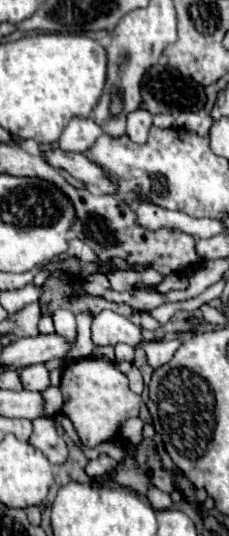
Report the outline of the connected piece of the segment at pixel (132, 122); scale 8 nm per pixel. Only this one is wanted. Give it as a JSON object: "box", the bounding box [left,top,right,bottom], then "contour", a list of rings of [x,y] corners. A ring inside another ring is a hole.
{"box":[126,110,152,142],"contour":[[[134,110],[128,114],[128,124],[126,124],[126,134],[136,140],[136,142],[144,142],[148,138],[148,128],[152,126],[152,114],[148,110]]]}

